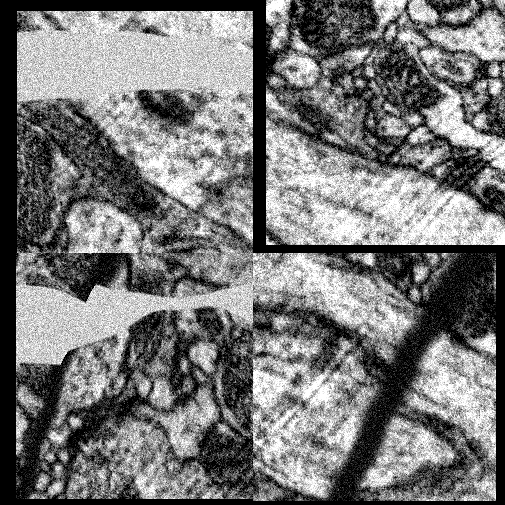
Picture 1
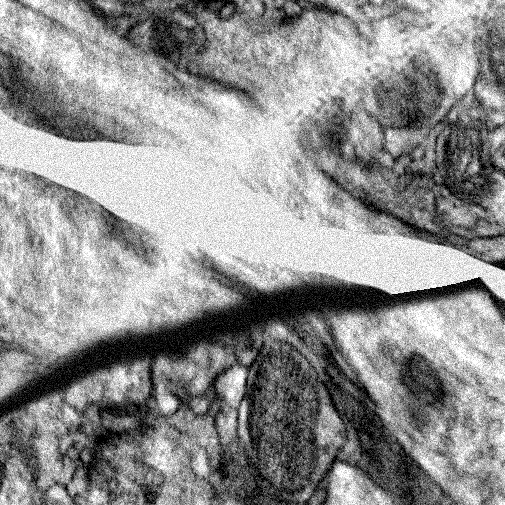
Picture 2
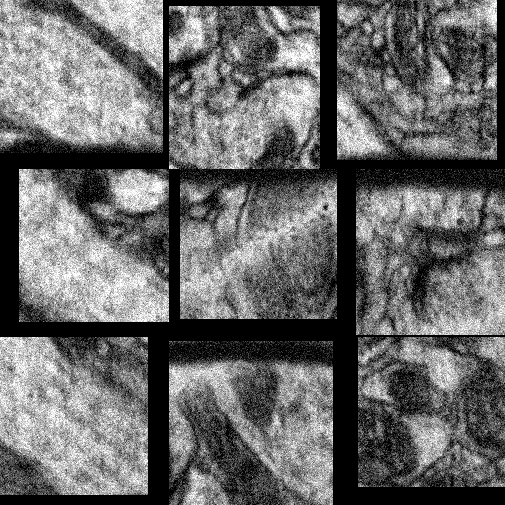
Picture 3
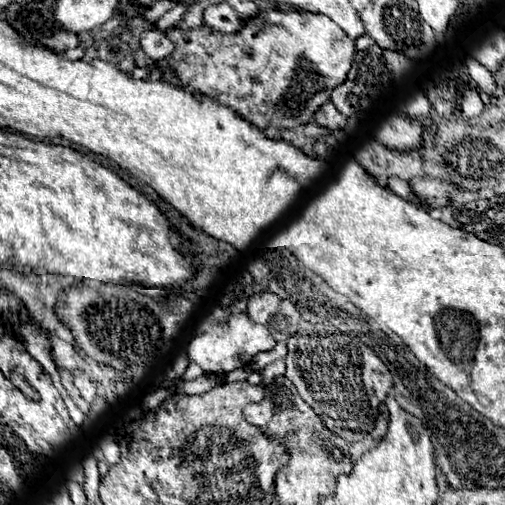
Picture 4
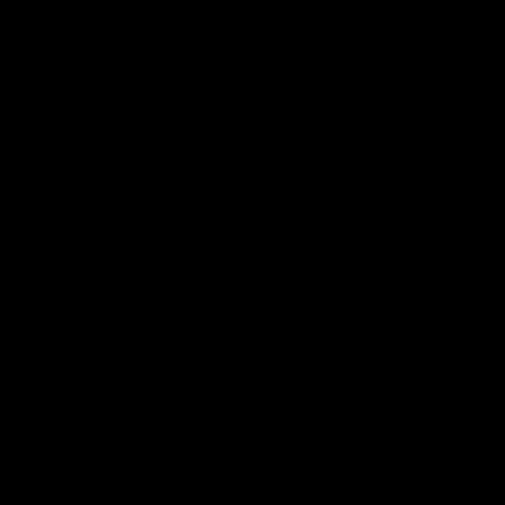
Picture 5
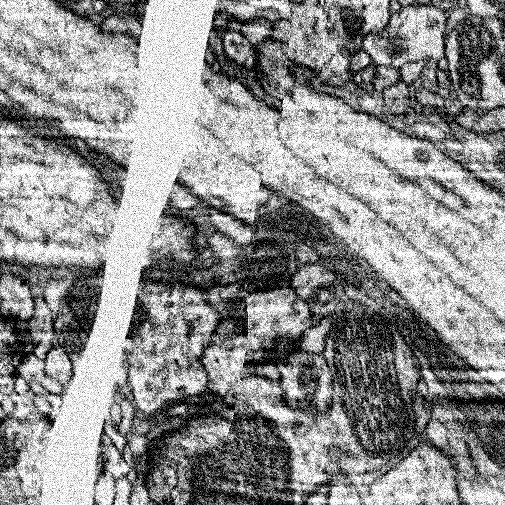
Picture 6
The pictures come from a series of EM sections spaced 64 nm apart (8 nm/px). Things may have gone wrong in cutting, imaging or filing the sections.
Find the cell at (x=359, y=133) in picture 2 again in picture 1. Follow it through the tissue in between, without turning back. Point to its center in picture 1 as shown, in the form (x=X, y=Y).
(x=299, y=70)

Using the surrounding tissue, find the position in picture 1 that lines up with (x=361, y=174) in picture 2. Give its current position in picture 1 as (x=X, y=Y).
(x=294, y=97)

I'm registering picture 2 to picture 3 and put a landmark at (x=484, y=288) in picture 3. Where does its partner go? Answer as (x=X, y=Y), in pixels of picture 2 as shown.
(x=156, y=458)

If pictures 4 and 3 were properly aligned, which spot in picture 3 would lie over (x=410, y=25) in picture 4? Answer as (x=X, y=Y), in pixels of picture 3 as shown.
(x=422, y=391)

